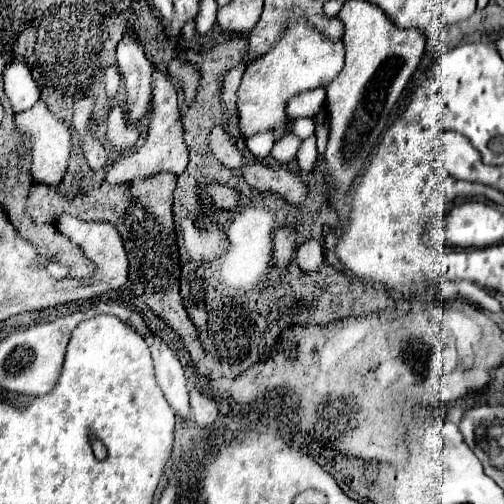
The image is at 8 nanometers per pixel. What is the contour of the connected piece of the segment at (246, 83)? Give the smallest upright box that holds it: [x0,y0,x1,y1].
[238,20,344,138]

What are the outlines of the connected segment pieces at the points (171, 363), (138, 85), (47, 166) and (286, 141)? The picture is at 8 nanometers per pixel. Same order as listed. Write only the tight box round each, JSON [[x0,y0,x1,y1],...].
[[152,342,190,418],[118,36,154,124],[14,100,72,186],[272,134,300,162]]

